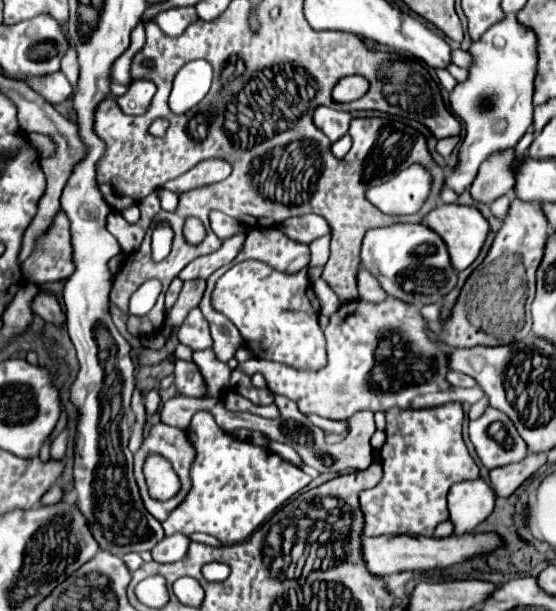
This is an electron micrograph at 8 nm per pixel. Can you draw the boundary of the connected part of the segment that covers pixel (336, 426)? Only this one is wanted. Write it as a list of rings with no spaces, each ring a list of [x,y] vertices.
[[[312,416],[312,424],[322,428],[324,432],[336,432],[336,434],[346,434],[350,430],[348,422],[344,422],[344,420],[326,420],[322,416]]]

